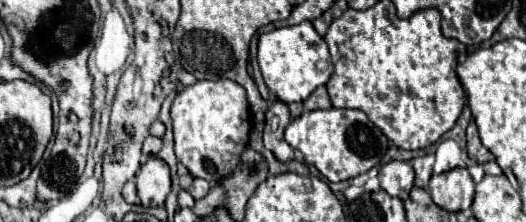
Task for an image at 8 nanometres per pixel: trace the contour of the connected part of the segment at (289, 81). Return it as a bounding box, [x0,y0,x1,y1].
[258,21,332,103]

